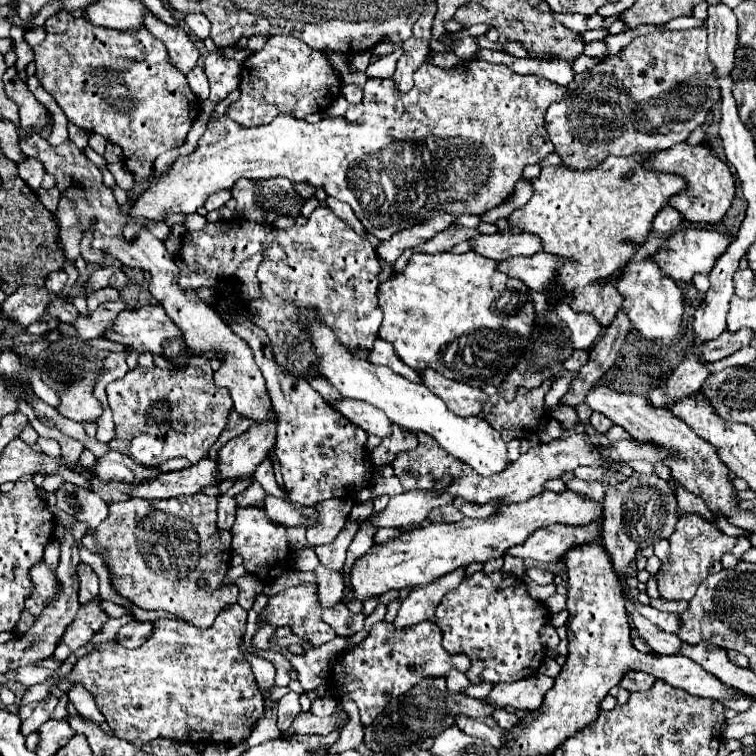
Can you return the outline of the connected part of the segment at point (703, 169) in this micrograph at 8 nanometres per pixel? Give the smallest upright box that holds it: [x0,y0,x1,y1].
[643,143,735,223]

